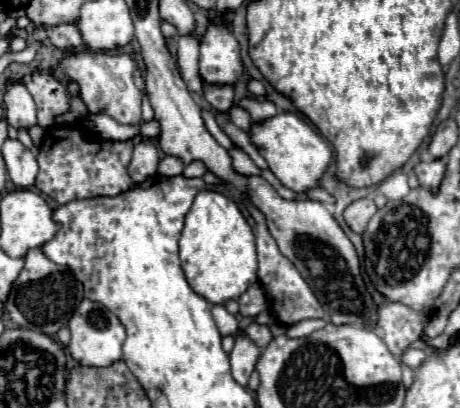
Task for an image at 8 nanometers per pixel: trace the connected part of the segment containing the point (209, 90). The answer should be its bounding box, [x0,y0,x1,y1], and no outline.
[203,85,234,111]

